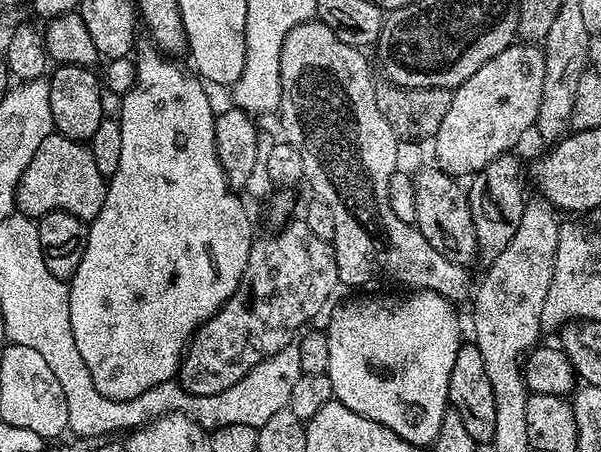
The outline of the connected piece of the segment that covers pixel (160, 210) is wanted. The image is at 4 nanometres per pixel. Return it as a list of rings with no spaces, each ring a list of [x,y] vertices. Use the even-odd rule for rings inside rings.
[[[141,43],[134,52],[136,65],[136,81],[132,89],[119,101],[120,129],[122,130],[122,159],[118,161],[118,170],[108,180],[106,202],[99,214],[88,224],[88,241],[86,254],[82,254],[82,262],[75,276],[68,284],[70,294],[70,330],[74,330],[74,343],[78,345],[78,354],[86,362],[86,370],[90,370],[90,378],[94,378],[94,386],[98,386],[98,394],[115,400],[138,398],[146,390],[158,386],[162,382],[173,379],[180,371],[180,361],[184,358],[187,348],[197,328],[220,309],[223,304],[238,290],[238,282],[246,270],[246,262],[250,258],[252,241],[252,220],[239,200],[237,193],[228,186],[228,179],[220,165],[214,126],[217,113],[212,112],[212,100],[208,97],[209,89],[205,87],[199,76],[193,74],[187,67],[175,64],[175,59],[169,58],[159,48],[151,43]]]

